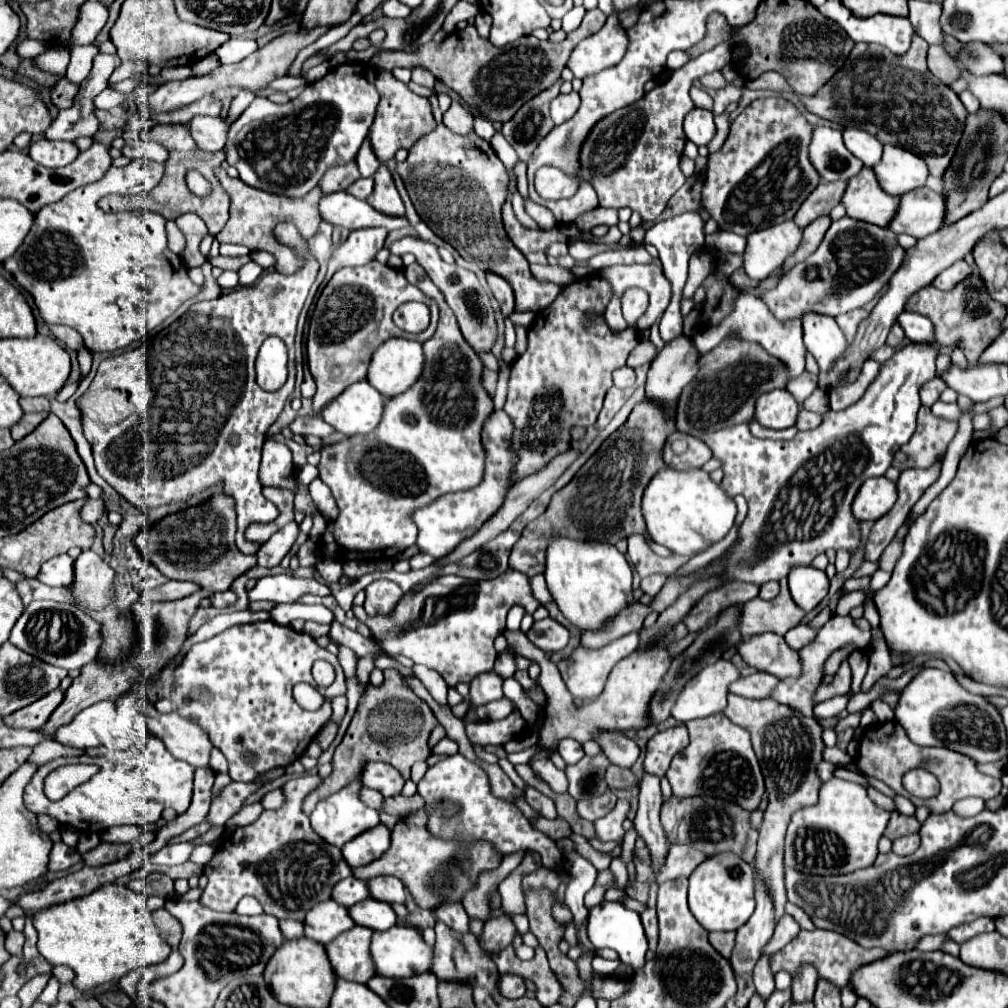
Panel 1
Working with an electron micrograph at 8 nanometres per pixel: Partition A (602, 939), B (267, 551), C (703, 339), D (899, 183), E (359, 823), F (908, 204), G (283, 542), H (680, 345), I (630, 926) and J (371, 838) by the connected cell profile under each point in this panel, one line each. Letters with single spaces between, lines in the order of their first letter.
A I
B G
C
D
E
F
H
J

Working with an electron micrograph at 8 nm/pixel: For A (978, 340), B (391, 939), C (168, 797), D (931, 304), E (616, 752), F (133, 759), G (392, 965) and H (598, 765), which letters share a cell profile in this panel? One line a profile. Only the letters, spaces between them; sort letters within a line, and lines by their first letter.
A D
B G
C F
E
H

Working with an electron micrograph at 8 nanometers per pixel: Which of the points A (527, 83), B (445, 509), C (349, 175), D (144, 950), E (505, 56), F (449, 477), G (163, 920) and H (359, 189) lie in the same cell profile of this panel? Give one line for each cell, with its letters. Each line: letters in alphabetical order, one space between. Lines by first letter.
A E
B
C
D
F
G
H

